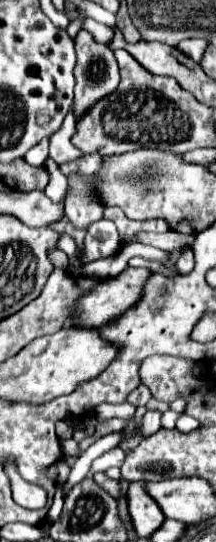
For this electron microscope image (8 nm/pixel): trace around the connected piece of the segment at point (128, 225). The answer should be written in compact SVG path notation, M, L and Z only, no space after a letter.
M107 207L103 213L105 219L115 221L117 231L119 231L119 239L123 245L131 245L137 243L137 235L139 233L165 233L167 231L167 223L159 221L159 219L151 219L151 221L131 221L123 215L121 209L115 207Z

